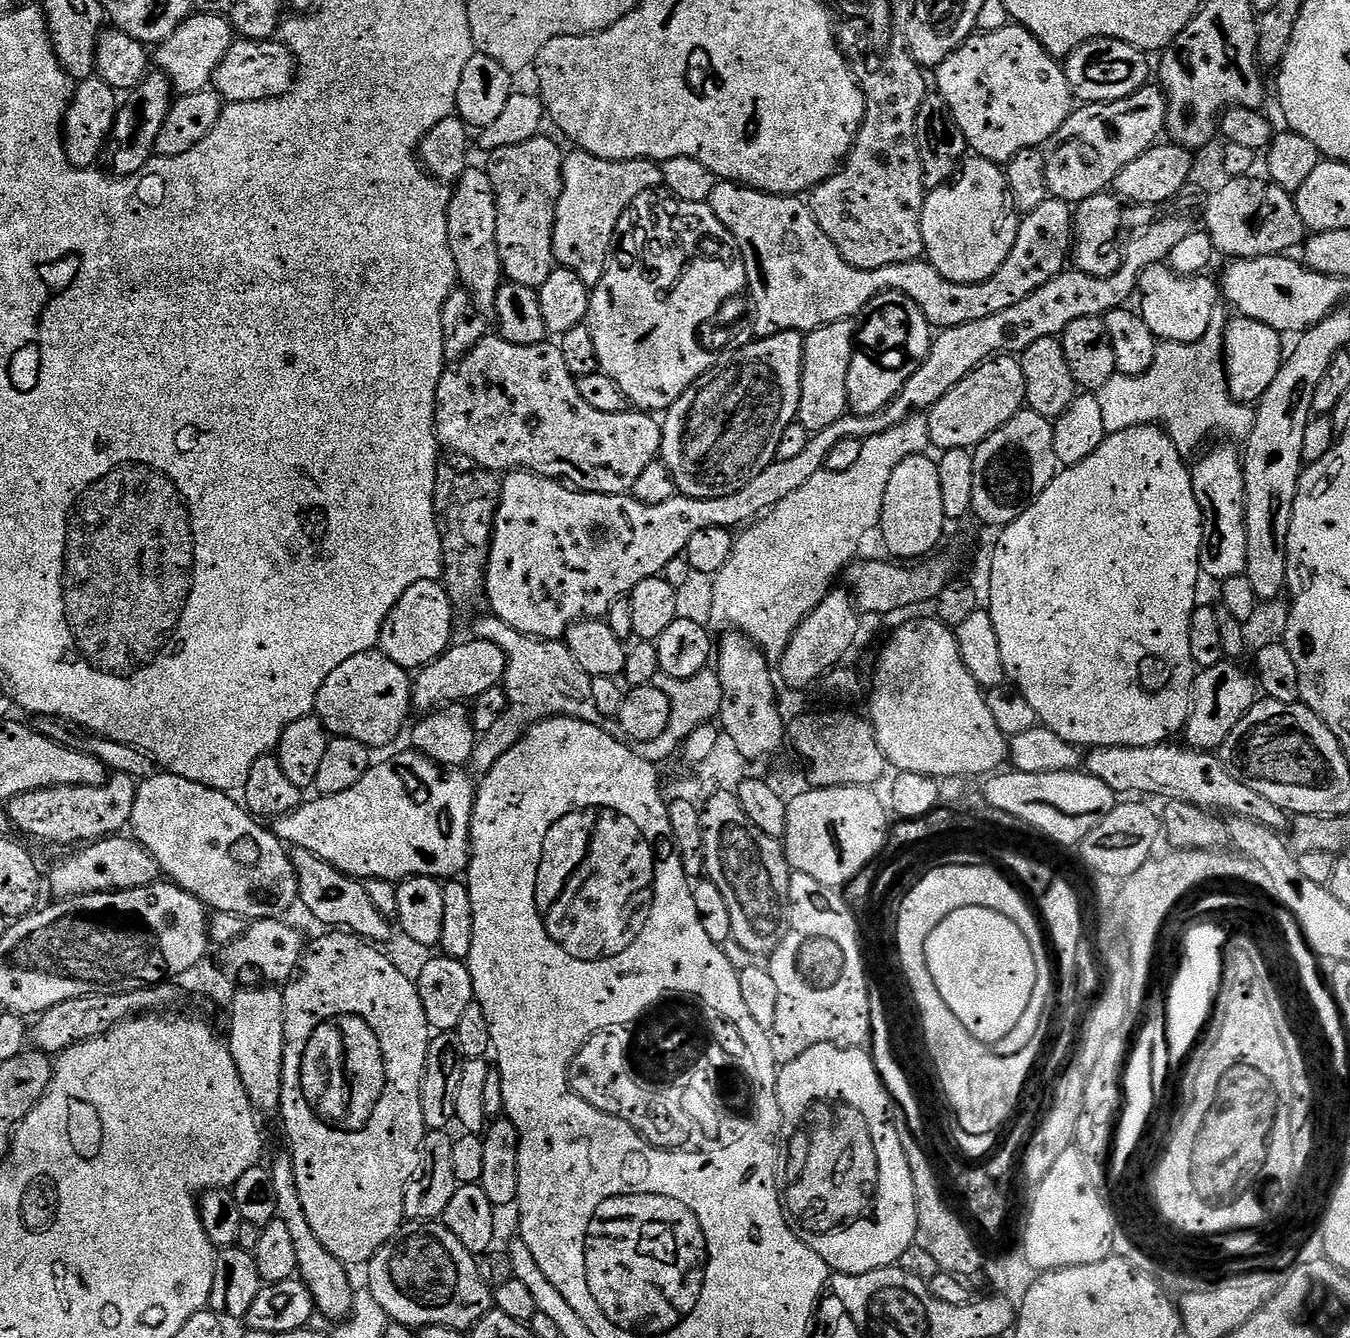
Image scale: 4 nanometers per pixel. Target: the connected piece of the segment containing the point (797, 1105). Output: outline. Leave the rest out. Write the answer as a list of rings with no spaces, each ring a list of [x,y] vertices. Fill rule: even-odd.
[[[819,1044],[818,1046],[810,1046],[810,1050],[806,1050],[806,1054],[798,1054],[798,1058],[794,1058],[794,1062],[783,1065],[776,1074],[776,1089],[778,1090],[778,1106],[780,1107],[780,1119],[782,1121],[782,1199],[784,1201],[784,1211],[788,1217],[788,1224],[792,1228],[794,1235],[802,1242],[806,1242],[806,1246],[810,1246],[810,1250],[814,1250],[814,1254],[818,1254],[828,1264],[829,1269],[833,1273],[843,1274],[846,1276],[857,1276],[858,1274],[866,1274],[870,1270],[878,1270],[879,1268],[890,1268],[899,1265],[902,1254],[906,1254],[906,1250],[911,1244],[916,1242],[916,1199],[914,1198],[914,1178],[910,1174],[910,1166],[906,1162],[906,1154],[902,1150],[902,1138],[900,1137],[901,1129],[896,1128],[896,1124],[892,1121],[892,1108],[894,1112],[894,1101],[887,1088],[884,1087],[884,1081],[880,1078],[880,1072],[876,1069],[876,1061],[863,1047],[858,1048],[839,1048],[833,1044]]]

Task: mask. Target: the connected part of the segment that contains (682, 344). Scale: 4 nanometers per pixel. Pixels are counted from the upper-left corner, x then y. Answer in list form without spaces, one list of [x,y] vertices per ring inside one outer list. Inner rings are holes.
[[[660,190],[638,194],[618,222],[608,265],[590,292],[586,323],[594,337],[600,372],[607,378],[614,378],[633,409],[649,414],[667,412],[678,398],[682,398],[684,391],[713,366],[712,356],[704,356],[704,352],[696,348],[692,328],[696,328],[704,316],[722,312],[724,303],[747,287],[748,275],[740,247],[732,232],[718,222],[710,205],[686,202]]]

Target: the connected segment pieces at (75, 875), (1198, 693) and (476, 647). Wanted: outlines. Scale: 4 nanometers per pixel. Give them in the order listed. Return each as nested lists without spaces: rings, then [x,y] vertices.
[[[124,834],[109,836],[103,840],[89,843],[81,847],[73,856],[60,860],[52,868],[52,873],[47,873],[46,884],[52,887],[53,897],[67,898],[69,896],[85,896],[91,892],[121,892],[122,890],[134,890],[142,886],[150,886],[161,879],[162,873],[158,862],[150,855],[135,838],[129,838]]]
[[[1225,658],[1218,666],[1201,668],[1190,689],[1190,711],[1184,726],[1183,739],[1187,747],[1197,750],[1218,750],[1230,738],[1230,730],[1242,722],[1258,699],[1258,680],[1250,671],[1239,668],[1239,663]]]
[[[469,640],[451,645],[439,659],[417,671],[412,684],[412,705],[417,711],[435,711],[445,704],[470,702],[501,685],[507,664],[505,652],[492,642]]]

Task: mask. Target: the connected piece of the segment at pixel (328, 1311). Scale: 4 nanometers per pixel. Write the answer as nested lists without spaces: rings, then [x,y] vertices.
[[[291,1155],[276,1156],[270,1163],[270,1171],[274,1178],[274,1194],[278,1194],[277,1217],[286,1222],[289,1233],[294,1241],[294,1251],[298,1257],[296,1271],[299,1279],[310,1290],[316,1303],[317,1313],[333,1322],[344,1322],[353,1315],[357,1291],[352,1288],[350,1278],[347,1277],[347,1267],[322,1242],[318,1242],[318,1234],[310,1222],[306,1222],[306,1210],[302,1210],[302,1197],[298,1195],[298,1186],[294,1178],[294,1162]]]

